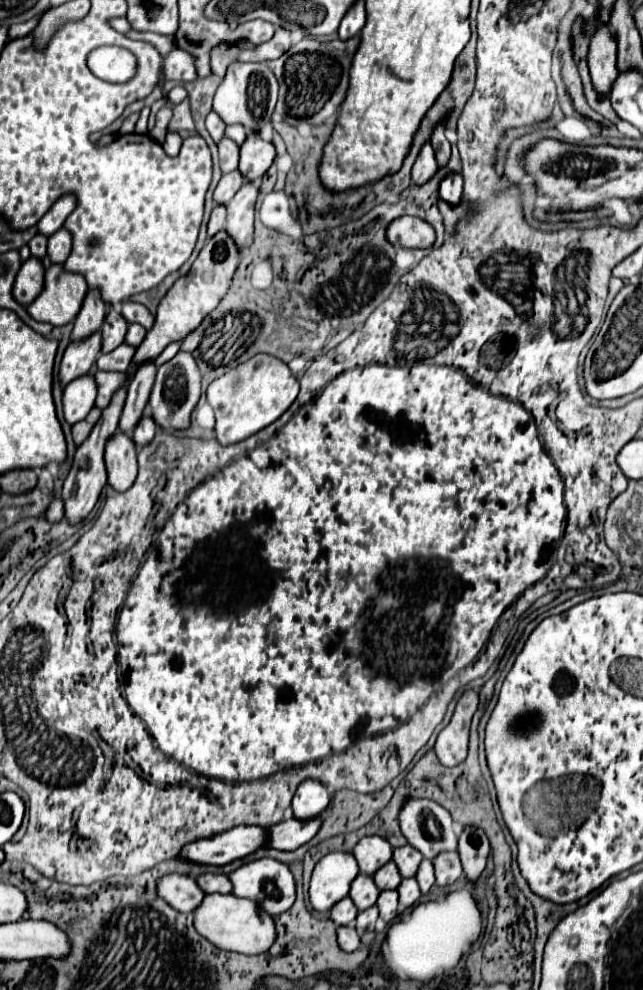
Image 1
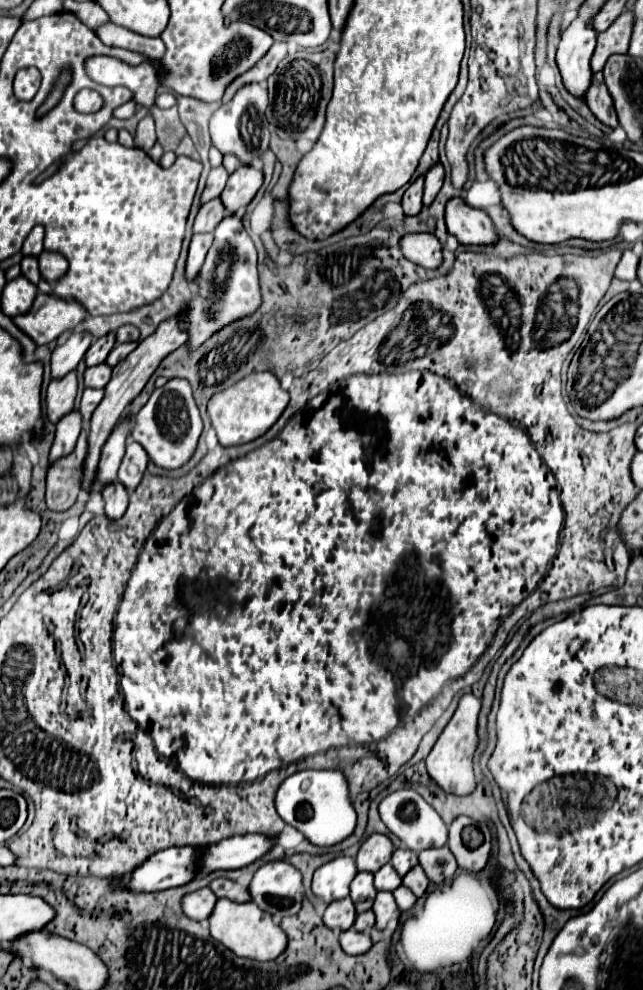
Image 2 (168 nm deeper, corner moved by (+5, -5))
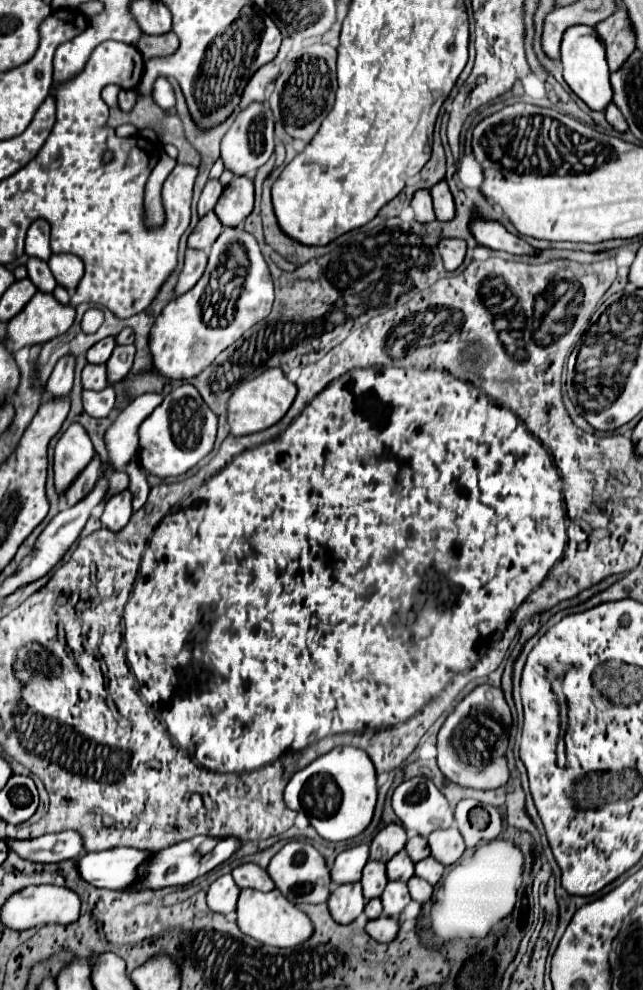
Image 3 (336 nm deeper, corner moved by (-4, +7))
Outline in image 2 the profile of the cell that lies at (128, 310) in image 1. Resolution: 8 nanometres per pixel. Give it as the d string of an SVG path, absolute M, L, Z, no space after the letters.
M124 325L120 327L120 331L116 331L116 343L128 343L128 341L138 341L138 331L132 325Z

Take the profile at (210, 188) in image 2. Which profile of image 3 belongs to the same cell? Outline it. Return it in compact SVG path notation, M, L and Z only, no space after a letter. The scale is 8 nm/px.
M209 179L207 181L207 185L205 185L205 189L199 197L199 205L197 205L199 215L205 215L207 211L211 211L217 205L217 199L219 199L221 191L223 191L223 185L221 185L219 179Z

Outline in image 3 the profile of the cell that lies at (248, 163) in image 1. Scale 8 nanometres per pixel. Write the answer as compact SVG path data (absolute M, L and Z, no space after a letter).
M233 177L223 189L215 213L225 227L241 225L253 211L253 177Z

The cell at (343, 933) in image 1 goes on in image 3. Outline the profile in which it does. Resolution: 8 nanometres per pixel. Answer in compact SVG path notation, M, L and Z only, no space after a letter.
M381 915L381 917L377 917L377 919L371 919L371 921L367 921L367 925L365 925L365 931L367 931L375 941L379 941L379 943L389 943L389 941L393 941L395 935L397 935L397 929L399 929L397 919L387 917L387 915Z

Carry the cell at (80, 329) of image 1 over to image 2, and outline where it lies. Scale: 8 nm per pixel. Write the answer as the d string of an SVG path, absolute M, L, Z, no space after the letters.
M72 333L64 345L56 347L50 363L52 379L62 379L66 373L74 371L76 365L82 361L90 343L92 343L90 333Z

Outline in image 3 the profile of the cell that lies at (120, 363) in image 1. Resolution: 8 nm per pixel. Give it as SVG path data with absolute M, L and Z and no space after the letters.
M87 363L83 369L83 389L93 389L93 391L101 391L105 389L109 383L105 383L105 365L93 365Z

